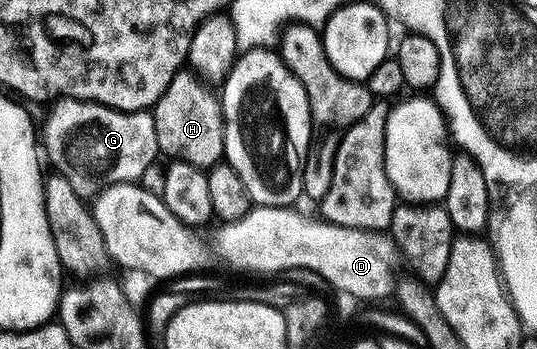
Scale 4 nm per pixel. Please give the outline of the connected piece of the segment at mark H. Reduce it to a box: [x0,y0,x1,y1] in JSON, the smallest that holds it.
[152,71,226,171]

